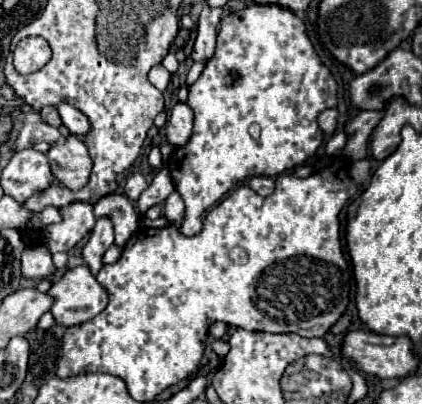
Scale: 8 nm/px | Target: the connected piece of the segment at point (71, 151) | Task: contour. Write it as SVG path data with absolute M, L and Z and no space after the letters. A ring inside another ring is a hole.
M69 136L65 142L57 142L49 148L47 158L51 164L51 172L59 184L69 190L81 190L91 174L91 158L81 138Z

